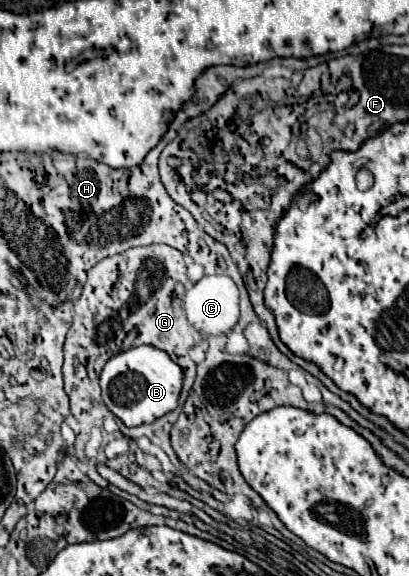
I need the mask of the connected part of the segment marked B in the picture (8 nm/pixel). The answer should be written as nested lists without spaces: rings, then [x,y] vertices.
[[[137,346],[113,356],[101,376],[101,398],[105,406],[129,428],[151,424],[157,418],[177,408],[179,392],[183,386],[181,368],[167,356],[167,352],[153,346]]]

